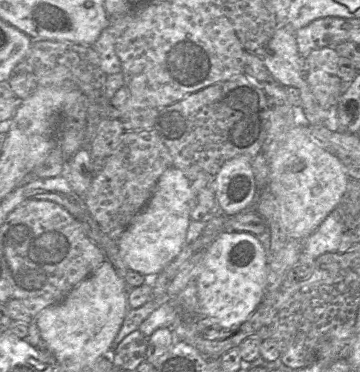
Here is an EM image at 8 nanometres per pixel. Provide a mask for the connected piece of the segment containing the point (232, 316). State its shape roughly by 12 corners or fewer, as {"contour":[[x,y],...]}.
{"contour":[[223,231],[196,278],[200,313],[224,330],[262,303],[257,236]]}

